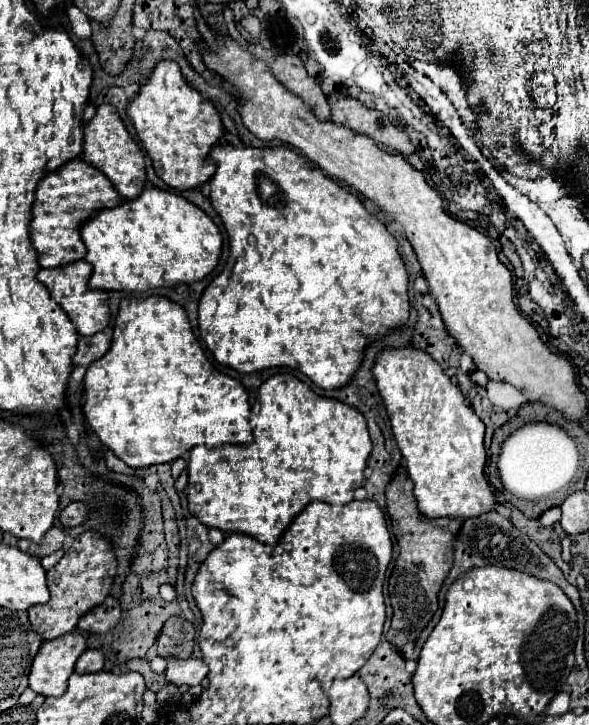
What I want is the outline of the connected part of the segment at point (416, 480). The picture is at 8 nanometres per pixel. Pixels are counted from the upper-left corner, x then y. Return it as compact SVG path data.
M413 346L379 350L371 372L387 408L397 446L407 460L419 510L429 518L467 518L493 510L497 500L483 474L487 460L483 446L485 424L465 404L459 386L445 376L443 368L425 350Z

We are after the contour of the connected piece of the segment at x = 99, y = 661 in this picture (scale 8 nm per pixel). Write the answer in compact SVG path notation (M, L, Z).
M85 650L77 660L75 672L85 674L85 672L99 672L99 670L103 670L103 654L99 650Z

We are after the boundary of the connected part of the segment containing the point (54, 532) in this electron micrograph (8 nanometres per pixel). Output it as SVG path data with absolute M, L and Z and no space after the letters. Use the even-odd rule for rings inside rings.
M53 526L47 534L45 534L45 540L41 544L33 544L29 540L19 540L19 550L31 554L31 556L37 556L37 558L43 558L43 556L49 556L57 550L63 548L63 540L65 540L65 530L63 528L57 528Z

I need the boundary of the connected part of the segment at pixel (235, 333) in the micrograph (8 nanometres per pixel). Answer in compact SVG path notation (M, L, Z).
M215 144L211 148L209 160L217 164L215 174L209 180L209 200L215 212L221 216L223 226L229 236L229 262L227 268L217 274L211 284L205 288L199 300L199 334L207 348L213 352L215 360L235 368L237 372L249 374L271 366L289 366L307 374L313 384L319 388L341 388L349 382L357 366L361 364L363 348L373 342L377 336L387 334L391 328L401 326L409 316L409 298L407 298L407 270L397 252L397 240L385 230L385 226L371 216L357 196L349 190L327 178L317 166L313 166L305 156L295 154L289 148L251 148L251 146L233 146L233 144Z

